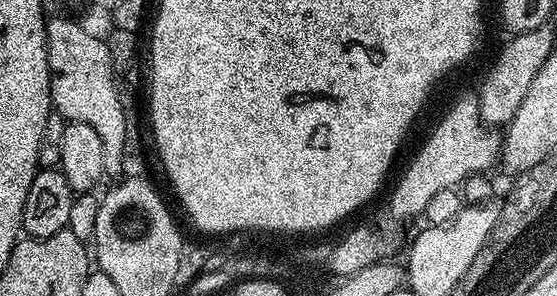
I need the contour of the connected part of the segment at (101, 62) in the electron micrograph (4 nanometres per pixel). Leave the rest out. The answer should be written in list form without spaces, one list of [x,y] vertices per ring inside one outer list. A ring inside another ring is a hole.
[[[50,17],[45,23],[52,109],[56,113],[58,110],[66,123],[82,122],[95,128],[95,132],[99,132],[99,140],[103,140],[105,174],[120,175],[127,151],[125,141],[129,138],[129,126],[125,123],[125,106],[117,91],[118,79],[113,73],[109,43],[104,37],[88,34],[79,23],[61,17]]]

